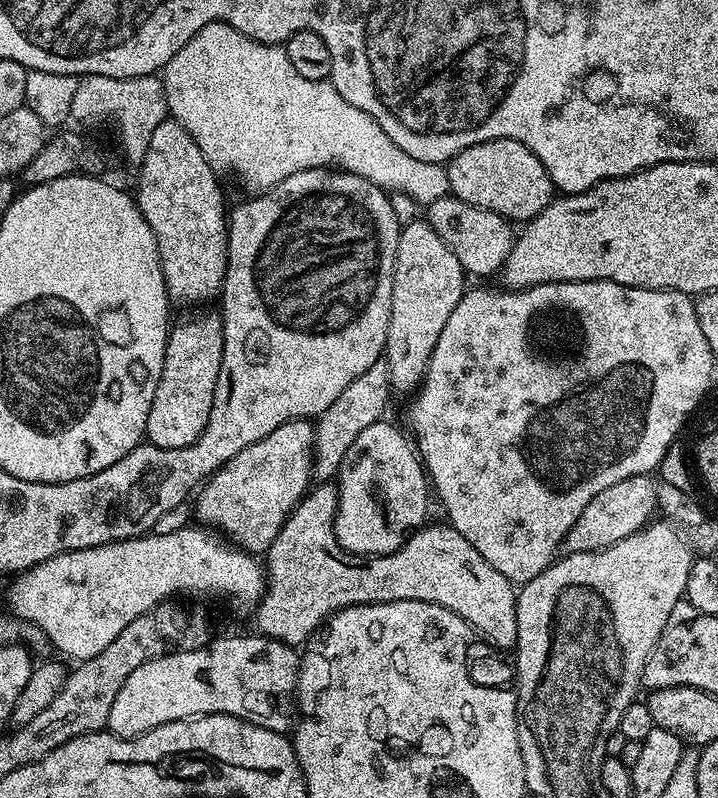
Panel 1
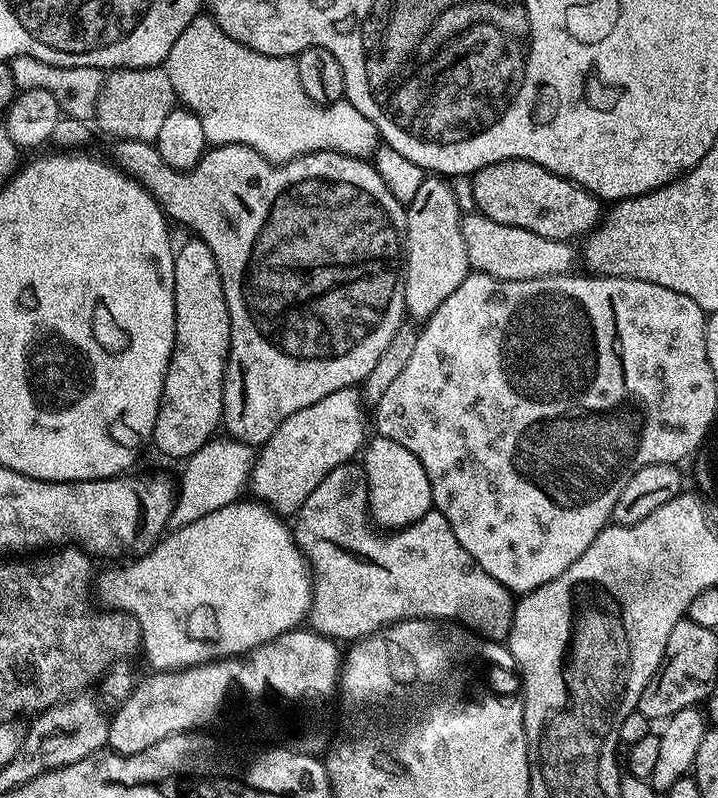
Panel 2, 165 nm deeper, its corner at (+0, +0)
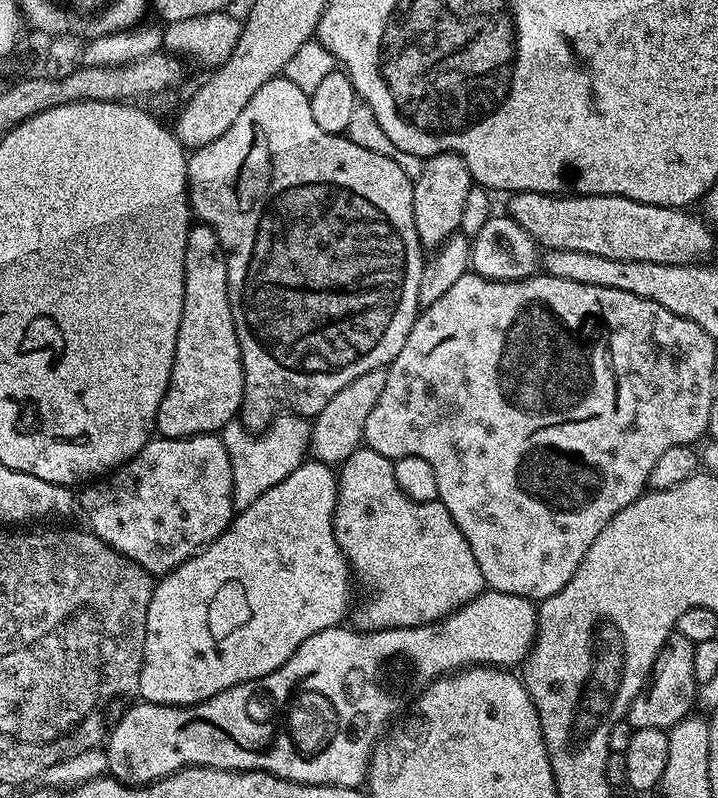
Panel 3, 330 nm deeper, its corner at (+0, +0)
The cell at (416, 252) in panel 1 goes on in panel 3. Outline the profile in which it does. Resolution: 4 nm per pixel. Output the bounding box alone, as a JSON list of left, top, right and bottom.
[412,152,474,246]

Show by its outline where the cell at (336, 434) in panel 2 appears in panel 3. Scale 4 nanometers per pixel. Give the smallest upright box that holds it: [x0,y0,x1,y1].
[311,368,386,466]

